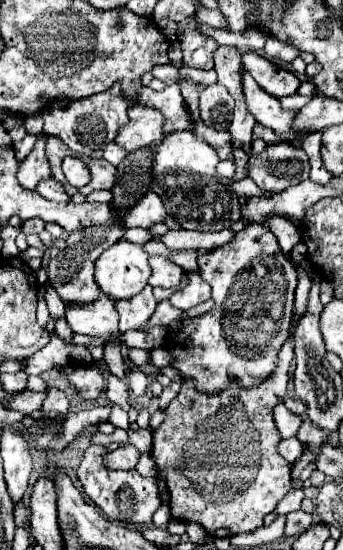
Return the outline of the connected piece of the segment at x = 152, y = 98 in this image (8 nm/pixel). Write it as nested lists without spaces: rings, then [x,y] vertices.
[[[177,82],[165,86],[161,92],[153,92],[151,88],[143,86],[137,100],[139,106],[151,106],[165,116],[165,124],[163,124],[165,134],[175,130],[189,130],[189,132],[195,130],[195,120],[187,108],[185,98],[181,96]]]

